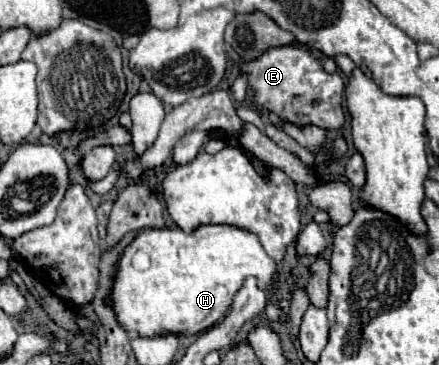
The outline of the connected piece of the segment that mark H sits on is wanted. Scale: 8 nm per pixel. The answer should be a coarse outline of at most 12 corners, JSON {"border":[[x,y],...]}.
{"border":[[228,224],[146,228],[112,304],[126,332],[198,334],[280,264]]}

